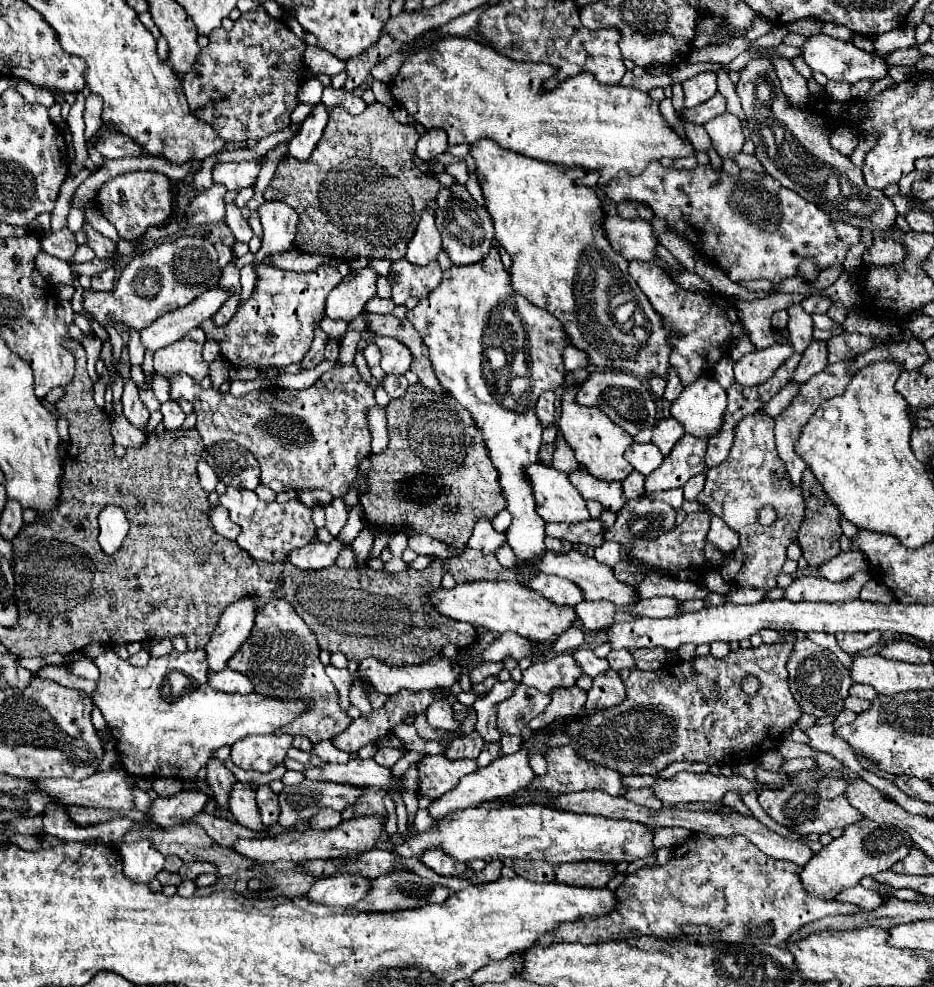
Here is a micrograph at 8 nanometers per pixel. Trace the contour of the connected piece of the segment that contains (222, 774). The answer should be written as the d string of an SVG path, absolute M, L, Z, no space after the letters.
M211 758L207 764L207 782L211 786L213 798L217 802L219 808L229 810L227 808L227 798L231 794L231 786L237 782L237 778L223 766L223 760L215 760Z

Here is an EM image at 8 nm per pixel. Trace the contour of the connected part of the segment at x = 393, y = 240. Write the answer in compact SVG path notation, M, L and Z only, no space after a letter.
M375 102L371 106L365 108L363 114L359 116L351 116L343 106L337 106L333 108L331 116L329 116L329 124L325 126L325 134L323 138L319 140L317 144L317 150L311 154L311 158L307 162L301 162L297 158L291 158L287 156L283 162L279 162L277 170L275 170L275 176L269 184L269 188L265 190L265 200L279 200L279 202L285 202L287 206L295 208L297 214L299 214L299 226L297 226L297 236L295 236L295 248L301 250L301 252L317 252L317 254L327 254L331 256L333 260L355 260L355 258L361 258L361 256L367 256L367 258L387 258L387 260L395 260L395 258L403 258L405 256L405 250L407 250L407 244L409 240L413 238L415 234L415 226L419 224L419 218L421 218L421 212L427 208L429 200L433 200L441 188L439 180L433 178L431 174L423 172L415 162L413 162L413 156L415 156L415 144L419 140L419 132L415 130L413 124L399 124L391 110L381 104L381 102Z

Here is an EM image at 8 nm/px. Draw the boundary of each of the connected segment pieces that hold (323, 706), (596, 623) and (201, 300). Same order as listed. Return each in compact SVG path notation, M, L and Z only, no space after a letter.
M271 600L257 612L249 640L239 648L231 662L227 662L227 666L235 672L245 674L253 682L255 692L263 696L313 700L313 706L305 714L295 718L291 724L279 728L281 734L305 736L315 746L321 740L335 738L351 724L351 718L339 708L337 690L319 660L319 646L315 634L311 634L311 630L303 624L303 620L285 600Z
M583 600L579 606L575 606L577 616L583 620L585 630L607 630L613 624L615 608L609 602L587 602Z
M215 286L203 292L195 302L183 306L183 310L173 310L171 314L163 314L151 326L141 330L141 342L145 348L159 350L169 346L171 342L181 340L191 328L201 326L201 322L209 320L221 306L227 302L229 292L221 286Z

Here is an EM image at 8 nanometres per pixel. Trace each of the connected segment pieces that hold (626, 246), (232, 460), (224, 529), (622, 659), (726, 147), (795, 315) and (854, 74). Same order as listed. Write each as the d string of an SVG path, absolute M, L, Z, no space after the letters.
M613 210L603 216L603 230L613 250L625 260L653 260L657 240L645 220L623 220Z
M219 442L209 450L207 464L225 486L255 490L259 486L259 462L235 442Z
M219 502L209 510L209 518L211 518L211 524L213 524L217 534L225 536L227 540L235 540L239 536L241 528L235 522L231 522L231 518L227 514L227 508L219 506Z
M611 650L607 660L615 672L625 670L625 668L629 668L629 670L633 668L633 656L627 650Z
M723 112L723 114L719 114L719 118L705 122L703 128L707 130L719 156L733 158L737 152L741 152L745 136L741 130L741 118L739 116L735 116L731 112Z
M797 304L797 306L789 306L789 336L791 336L791 346L795 352L803 354L803 350L811 344L813 340L813 320L811 316Z
M817 34L807 38L807 42L803 44L803 58L805 62L815 70L825 74L829 80L845 80L845 82L859 82L859 80L881 80L887 76L887 64L881 62L881 58L877 54L869 54L865 50L855 48L851 42L843 42L843 40L835 40L831 36L825 34Z

